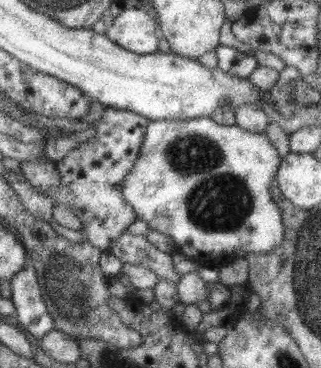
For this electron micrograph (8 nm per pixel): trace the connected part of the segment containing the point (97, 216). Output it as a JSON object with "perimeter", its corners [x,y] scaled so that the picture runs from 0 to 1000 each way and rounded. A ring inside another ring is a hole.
{"perimeter":[[[324,291],[315,318],[280,340],[296,353],[296,370],[215,408],[171,440],[181,503],[128,522],[162,543],[165,563],[196,554],[221,568],[252,606],[249,628],[265,652],[315,682],[336,682],[352,655],[427,592],[414,568],[380,541],[374,495],[430,421],[464,329],[402,299]]]}

